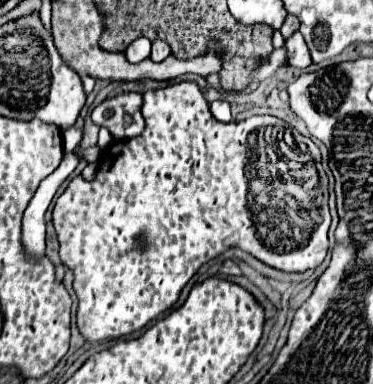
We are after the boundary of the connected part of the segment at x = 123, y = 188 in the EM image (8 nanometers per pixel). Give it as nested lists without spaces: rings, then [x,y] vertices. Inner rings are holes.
[[[185,81],[185,83],[175,83],[175,85],[169,85],[169,87],[163,87],[163,89],[155,89],[155,91],[147,91],[147,93],[143,93],[143,105],[141,105],[141,115],[143,115],[143,119],[145,119],[145,131],[143,131],[143,133],[141,133],[141,135],[137,135],[137,137],[133,137],[133,139],[129,139],[129,141],[117,141],[117,143],[111,143],[111,145],[109,145],[109,147],[107,147],[107,149],[103,149],[103,151],[101,151],[101,155],[99,155],[99,163],[97,163],[97,175],[95,175],[95,179],[93,179],[93,181],[85,181],[85,179],[83,179],[83,177],[81,177],[81,175],[77,175],[77,177],[73,177],[73,179],[71,179],[71,183],[69,183],[69,187],[67,187],[67,189],[65,189],[65,193],[63,193],[63,195],[61,195],[61,197],[59,197],[59,199],[57,199],[57,203],[55,203],[55,209],[53,209],[53,227],[55,227],[55,231],[57,231],[57,241],[59,241],[59,245],[61,245],[61,261],[63,261],[63,265],[67,265],[67,267],[69,267],[69,269],[71,269],[71,271],[73,271],[73,275],[75,275],[75,293],[77,293],[77,298],[78,298],[78,310],[77,310],[77,314],[76,314],[76,319],[77,319],[77,327],[78,327],[78,329],[79,329],[79,331],[80,331],[80,332],[81,332],[81,335],[83,335],[83,337],[85,337],[85,339],[87,339],[87,341],[105,341],[105,339],[119,339],[119,337],[123,337],[123,335],[129,335],[129,333],[133,333],[133,331],[137,331],[137,329],[141,329],[141,327],[145,327],[145,325],[147,325],[147,323],[149,323],[149,321],[151,321],[151,319],[155,319],[155,315],[161,315],[161,313],[165,313],[165,311],[167,311],[167,309],[169,309],[169,307],[171,307],[171,305],[173,305],[173,303],[175,303],[175,301],[177,301],[177,299],[179,299],[179,293],[181,293],[181,289],[183,289],[183,287],[185,287],[185,285],[187,285],[187,281],[189,281],[189,279],[191,279],[191,277],[193,277],[193,275],[195,275],[195,273],[197,273],[197,269],[199,269],[199,267],[201,267],[201,265],[203,265],[203,263],[207,263],[207,261],[209,261],[209,259],[213,259],[213,257],[217,257],[217,255],[221,255],[221,253],[223,253],[223,251],[227,251],[227,249],[231,249],[231,247],[239,247],[239,237],[255,237],[255,239],[253,239],[253,243],[255,243],[255,245],[247,245],[247,247],[245,247],[245,253],[249,253],[249,255],[253,255],[253,257],[257,257],[257,259],[259,259],[259,261],[263,261],[263,263],[265,263],[265,265],[269,265],[269,267],[275,267],[275,269],[279,269],[279,271],[285,271],[285,273],[303,273],[303,271],[309,271],[309,269],[317,269],[317,267],[319,267],[319,265],[321,265],[321,263],[323,263],[323,259],[325,259],[325,255],[327,255],[327,249],[329,249],[329,241],[327,241],[327,231],[329,231],[329,213],[327,213],[327,209],[329,209],[329,205],[327,205],[327,199],[329,199],[329,193],[327,193],[327,179],[325,179],[325,175],[323,175],[323,171],[321,171],[321,169],[319,169],[319,171],[317,171],[317,163],[315,163],[315,161],[311,161],[311,163],[289,163],[289,161],[287,161],[287,159],[283,159],[283,157],[281,157],[281,155],[277,155],[277,153],[275,153],[275,151],[273,151],[273,145],[271,145],[271,143],[269,143],[269,141],[267,141],[267,145],[263,145],[263,141],[259,141],[259,145],[251,145],[251,137],[255,137],[255,133],[257,133],[257,129],[273,129],[273,127],[279,127],[279,125],[281,125],[281,121],[279,121],[279,119],[275,119],[275,117],[267,117],[267,115],[255,115],[255,117],[249,117],[249,119],[245,119],[245,121],[241,121],[241,123],[219,123],[219,121],[215,121],[215,118],[214,118],[214,117],[213,117],[213,115],[212,115],[212,114],[211,114],[211,112],[210,112],[210,107],[209,107],[209,103],[207,103],[207,101],[205,101],[205,97],[203,97],[203,93],[201,93],[201,89],[199,89],[199,87],[197,87],[197,85],[195,85],[195,83],[189,83],[189,81]],[[249,189],[255,189],[255,201],[259,201],[259,203],[263,203],[263,205],[265,205],[265,211],[267,211],[267,213],[263,213],[263,217],[265,217],[265,219],[273,219],[273,217],[277,217],[277,219],[283,219],[283,227],[285,227],[285,229],[291,229],[291,237],[293,237],[293,243],[283,243],[283,247],[265,247],[265,245],[263,245],[263,243],[261,243],[261,239],[259,239],[259,237],[257,237],[257,231],[255,231],[255,225],[253,225],[253,221],[251,221],[251,211],[249,211]],[[321,199],[323,199],[323,203],[325,203],[325,207],[327,207],[327,209],[315,209],[315,213],[313,213],[313,209],[307,209],[307,213],[303,213],[303,215],[299,215],[299,207],[297,207],[297,213],[295,213],[295,211],[293,211],[293,209],[291,209],[291,207],[293,207],[293,205],[295,205],[295,203],[297,203],[297,201],[299,201],[299,203],[301,203],[301,201],[303,201],[303,205],[305,205],[305,203],[309,203],[309,201],[319,201],[319,203],[321,203]]]

